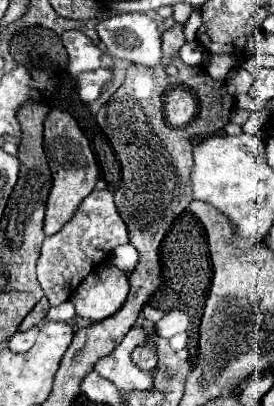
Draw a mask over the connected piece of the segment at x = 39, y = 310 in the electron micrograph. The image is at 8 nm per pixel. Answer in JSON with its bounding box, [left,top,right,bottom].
[18,297,48,331]

